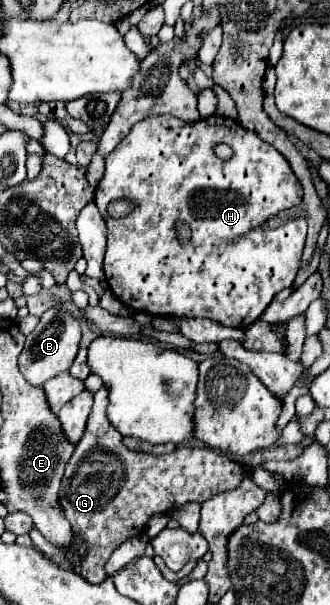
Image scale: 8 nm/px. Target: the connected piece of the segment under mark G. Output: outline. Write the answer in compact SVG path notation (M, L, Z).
M102 387L94 395L84 435L68 459L58 497L64 517L88 545L88 555L80 565L80 575L88 583L102 583L108 577L104 565L112 551L130 537L130 531L146 529L152 515L174 511L190 501L208 501L218 493L236 489L244 479L240 463L212 449L182 445L168 455L150 455L128 449L122 443L122 435L108 425L106 405L108 389Z

